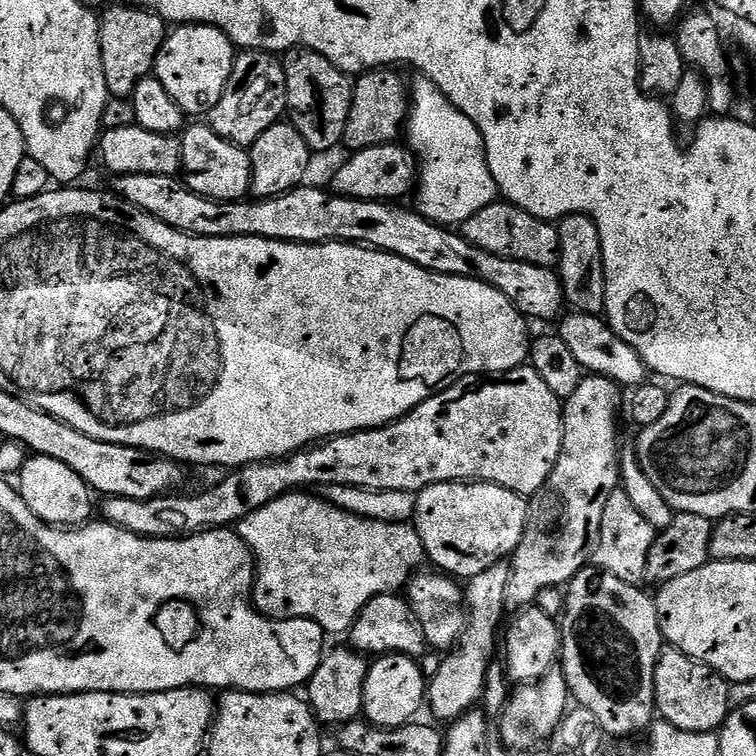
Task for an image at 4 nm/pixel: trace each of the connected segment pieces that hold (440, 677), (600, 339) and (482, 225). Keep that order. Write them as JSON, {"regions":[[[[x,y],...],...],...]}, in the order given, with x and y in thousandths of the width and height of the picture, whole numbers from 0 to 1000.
{"regions":[[[[660,741],[648,754],[638,759],[627,759],[612,779],[616,800],[616,824],[614,837],[601,860],[582,878],[582,885],[571,894],[571,906],[563,910],[563,931],[582,952],[597,955],[607,947],[626,940],[639,927],[640,903],[646,896],[646,885],[652,882],[651,866],[659,862],[659,843],[668,824],[667,808],[675,804],[672,798],[672,776],[677,747],[672,741]]],[[[753,411],[739,429],[738,443],[743,447],[743,452],[749,452],[765,484],[774,493],[807,500],[825,516],[839,515],[858,501],[857,485],[849,479],[844,463],[839,463],[833,452],[823,452],[823,447],[812,442],[812,437],[798,417],[782,418],[774,413]]],[[[657,267],[643,272],[643,278],[632,278],[632,283],[627,283],[616,295],[607,298],[606,306],[616,315],[616,320],[622,320],[648,336],[659,336],[659,341],[680,341],[680,347],[701,347],[706,352],[729,356],[734,356],[741,347],[739,300],[724,291],[706,288],[706,283],[671,267]]]]}

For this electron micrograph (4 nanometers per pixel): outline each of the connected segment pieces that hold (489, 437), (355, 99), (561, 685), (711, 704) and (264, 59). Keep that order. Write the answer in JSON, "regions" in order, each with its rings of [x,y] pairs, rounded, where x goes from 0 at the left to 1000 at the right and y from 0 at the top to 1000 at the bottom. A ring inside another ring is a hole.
{"regions":[[[[701,484],[677,487],[672,492],[657,492],[655,495],[642,495],[634,497],[618,497],[601,511],[591,513],[589,519],[582,519],[577,524],[570,524],[563,532],[558,532],[540,549],[519,561],[511,561],[507,566],[487,566],[483,571],[464,571],[456,577],[442,577],[438,582],[419,585],[402,593],[398,598],[390,598],[386,603],[378,603],[374,608],[352,608],[348,614],[328,614],[323,619],[315,619],[300,626],[302,630],[292,640],[286,640],[282,646],[275,646],[271,651],[265,651],[261,656],[233,656],[238,653],[218,653],[204,659],[184,661],[183,659],[156,659],[155,656],[142,657],[138,665],[136,687],[144,693],[156,696],[161,701],[172,701],[172,706],[183,706],[202,714],[204,712],[225,712],[235,714],[241,709],[259,709],[263,704],[275,704],[279,698],[300,698],[316,694],[319,688],[325,687],[336,675],[362,664],[368,657],[388,648],[411,647],[411,640],[427,643],[431,640],[456,640],[458,643],[474,643],[475,646],[488,646],[509,651],[511,648],[532,648],[533,651],[549,651],[554,653],[558,647],[567,646],[570,640],[602,640],[604,638],[639,638],[642,640],[657,640],[669,648],[680,648],[687,656],[694,659],[708,657],[709,652],[717,648],[722,632],[733,622],[738,611],[738,601],[743,595],[743,579],[746,578],[746,542],[742,529],[735,525],[733,516],[712,500],[712,495]]],[[[517,89],[495,90],[472,99],[466,119],[463,156],[458,161],[454,194],[462,202],[528,187],[542,147],[542,111]]],[[[728,888],[709,905],[694,905],[684,911],[684,915],[681,911],[673,919],[667,940],[659,947],[661,952],[660,983],[677,997],[698,995],[713,984],[724,985],[754,940],[754,917],[745,888]]],[[[888,854],[880,856],[873,864],[870,881],[865,886],[865,907],[872,951],[886,960],[897,960],[897,966],[907,966],[918,971],[951,970],[970,935],[962,899],[954,897],[937,880],[923,877],[918,870],[902,865]]],[[[323,66],[307,83],[307,97],[299,108],[299,119],[294,119],[294,130],[288,130],[288,140],[283,140],[283,146],[275,148],[272,163],[283,172],[283,177],[288,177],[299,188],[332,193],[336,188],[341,188],[341,183],[347,183],[347,177],[352,177],[352,172],[357,172],[357,167],[372,163],[380,140],[381,110],[374,83],[358,69]]]]}

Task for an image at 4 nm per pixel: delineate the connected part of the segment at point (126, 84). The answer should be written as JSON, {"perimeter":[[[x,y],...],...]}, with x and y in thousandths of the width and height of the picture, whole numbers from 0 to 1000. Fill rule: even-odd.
{"perimeter":[[[172,3],[148,5],[130,21],[132,60],[135,61],[135,93],[140,98],[143,126],[148,130],[173,128],[175,120],[196,101],[202,99],[206,74],[217,60],[220,28],[205,16],[180,11]]]}

